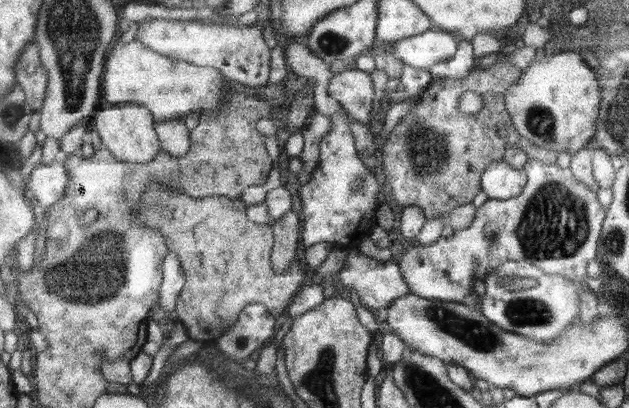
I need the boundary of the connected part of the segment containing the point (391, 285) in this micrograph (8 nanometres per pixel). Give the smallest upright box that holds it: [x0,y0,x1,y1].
[331,249,410,309]

